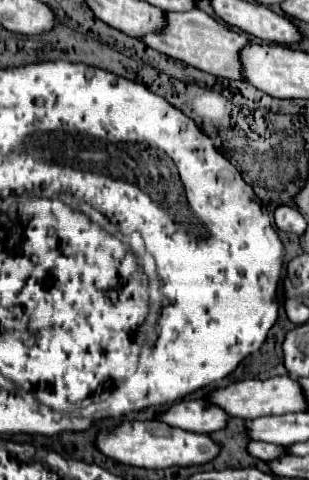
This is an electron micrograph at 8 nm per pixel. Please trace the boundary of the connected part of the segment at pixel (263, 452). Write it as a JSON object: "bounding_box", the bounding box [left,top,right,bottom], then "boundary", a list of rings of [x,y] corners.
{"bounding_box":[248,442,286,460],"boundary":[[[252,442],[248,444],[248,452],[252,452],[252,456],[260,458],[260,460],[276,460],[280,456],[286,456],[286,448],[280,444],[268,444],[268,442]]]}

